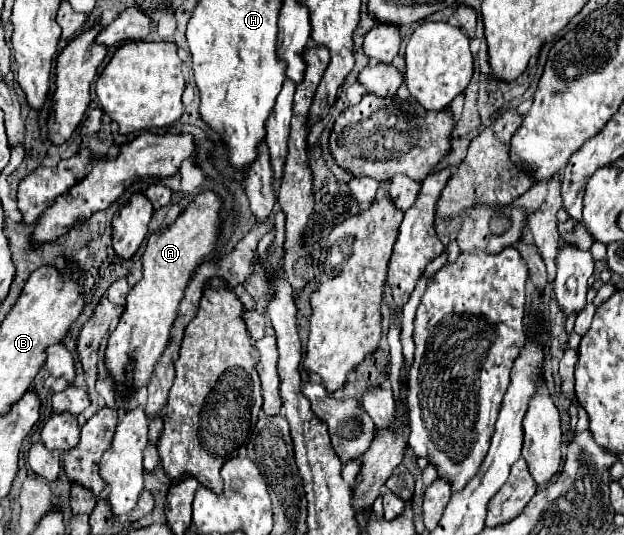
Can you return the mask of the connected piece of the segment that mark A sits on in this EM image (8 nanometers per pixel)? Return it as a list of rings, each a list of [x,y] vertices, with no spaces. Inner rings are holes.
[[[205,191],[183,209],[171,227],[149,237],[147,249],[143,253],[143,279],[129,291],[125,311],[117,329],[111,333],[105,351],[105,367],[113,381],[119,385],[117,393],[125,393],[123,369],[131,359],[135,361],[135,389],[141,389],[149,383],[153,365],[157,365],[161,353],[167,349],[169,327],[175,319],[177,305],[183,299],[183,291],[203,257],[215,249],[219,235],[219,211],[221,199],[215,193]]]

